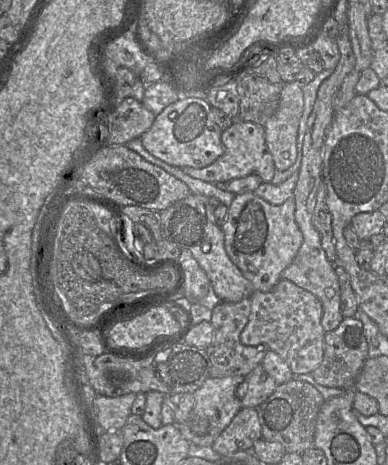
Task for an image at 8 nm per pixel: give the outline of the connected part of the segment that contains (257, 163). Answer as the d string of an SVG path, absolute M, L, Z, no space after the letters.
M234 120L229 128L222 131L221 141L225 151L213 163L203 168L182 167L181 169L193 178L211 183L228 182L251 174L258 175L263 182L272 181L276 167L273 156L267 147L265 130L262 125Z

